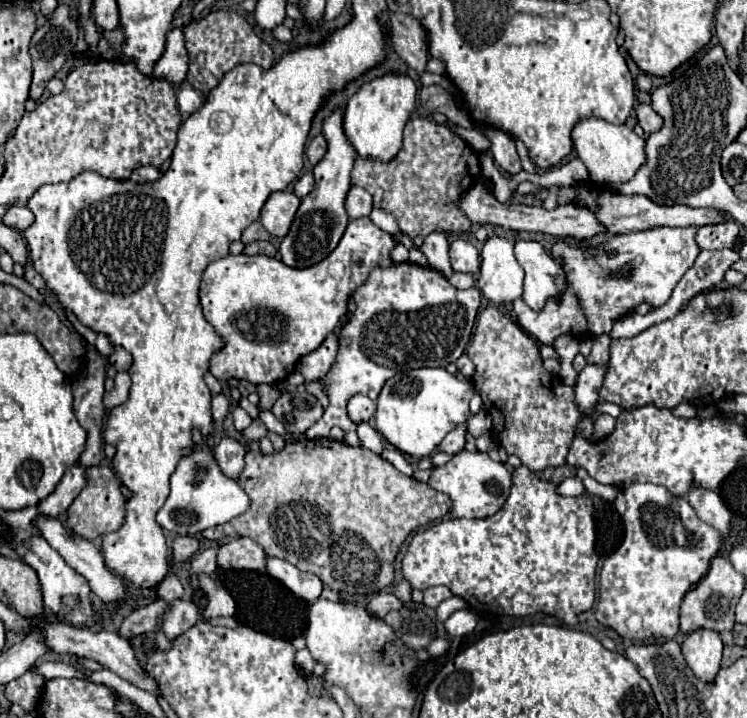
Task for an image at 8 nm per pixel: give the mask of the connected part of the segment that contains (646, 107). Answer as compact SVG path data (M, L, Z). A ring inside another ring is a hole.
M638 104L636 108L636 118L638 118L638 124L642 126L644 134L648 136L650 132L656 132L660 126L662 126L662 118L652 110L650 104Z

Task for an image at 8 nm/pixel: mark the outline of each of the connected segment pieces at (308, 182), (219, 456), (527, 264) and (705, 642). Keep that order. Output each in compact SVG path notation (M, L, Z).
M304 174L304 176L294 184L294 194L296 194L298 198L306 198L312 188L314 188L314 178L312 178L312 174Z
M222 438L222 442L216 446L216 460L220 464L220 468L224 470L226 476L236 478L242 468L244 468L244 456L246 456L246 448L240 440L236 438Z
M520 240L514 246L516 260L524 268L524 304L534 308L546 306L546 300L558 298L566 290L564 270L548 256L548 252L534 240Z
M700 628L690 632L682 644L686 664L704 682L712 682L716 672L720 670L722 648L724 642L720 634L710 628Z

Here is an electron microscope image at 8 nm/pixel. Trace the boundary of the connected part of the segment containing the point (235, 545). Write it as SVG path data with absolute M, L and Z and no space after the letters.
M236 538L218 548L218 568L224 570L266 570L268 554L250 538Z

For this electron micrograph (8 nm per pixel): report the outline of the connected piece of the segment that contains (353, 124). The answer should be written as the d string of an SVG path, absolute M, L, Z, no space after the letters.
M382 76L364 84L350 100L344 112L346 138L356 154L370 160L394 160L402 148L402 130L414 108L416 86L408 76Z

